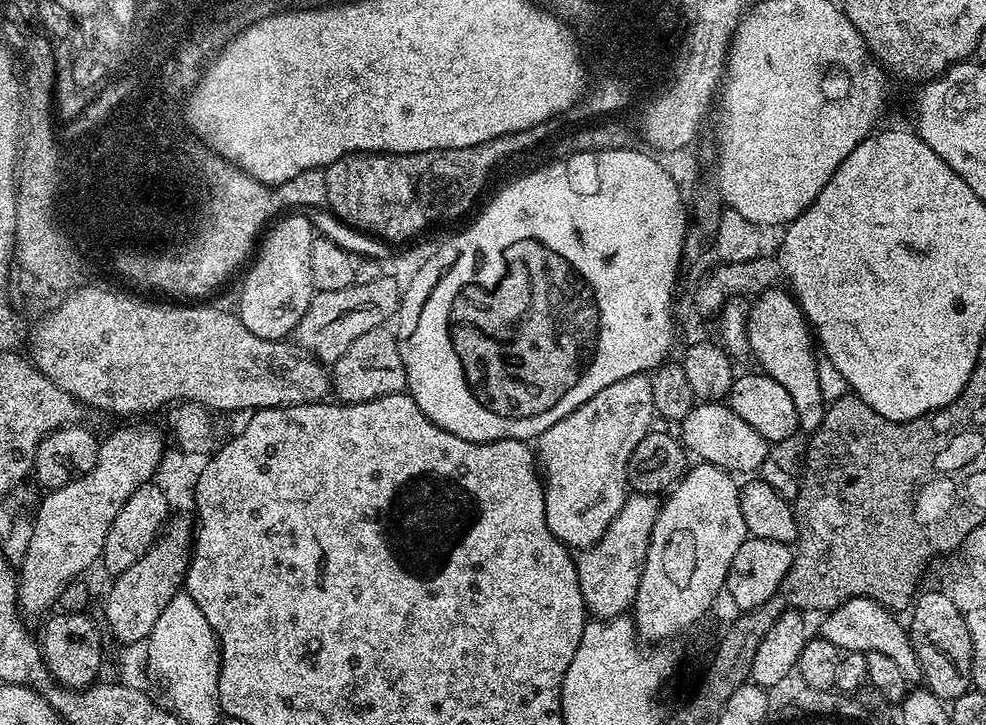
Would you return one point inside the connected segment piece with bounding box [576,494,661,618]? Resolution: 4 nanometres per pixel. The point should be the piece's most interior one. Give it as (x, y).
(608, 573)

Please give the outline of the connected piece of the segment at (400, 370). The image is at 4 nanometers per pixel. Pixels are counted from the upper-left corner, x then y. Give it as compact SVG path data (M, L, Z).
M387 327L367 330L330 368L330 388L337 401L354 404L404 392L408 386L402 354L396 345L395 335Z

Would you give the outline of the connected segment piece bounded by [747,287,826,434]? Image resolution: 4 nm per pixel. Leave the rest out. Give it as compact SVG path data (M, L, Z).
M768 288L756 301L751 301L747 309L747 351L752 352L753 358L761 364L757 365L765 376L774 378L774 382L782 382L782 386L790 390L790 398L794 398L794 406L800 415L800 428L811 434L822 422L826 407L822 390L818 390L818 352L814 347L814 333L795 296L780 288Z

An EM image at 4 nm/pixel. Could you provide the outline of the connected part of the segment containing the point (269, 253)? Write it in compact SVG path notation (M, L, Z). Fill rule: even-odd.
M304 214L281 215L263 233L262 239L258 244L258 251L251 261L251 264L253 263L252 269L245 274L244 285L240 288L240 309L238 309L238 315L246 326L246 330L250 330L250 334L258 334L258 338L266 338L267 340L284 340L293 335L299 319L306 313L314 295L312 275L310 274L310 246L313 239L313 226L307 215Z

